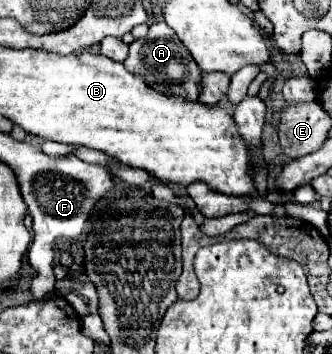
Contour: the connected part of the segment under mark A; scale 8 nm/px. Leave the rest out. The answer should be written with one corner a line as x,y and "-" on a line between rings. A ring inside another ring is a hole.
156,22
150,26
150,32
142,40
134,40
130,44
130,54
124,60
128,72
142,76
144,82
160,94
180,96
182,100
198,100
200,96
200,68
192,60
192,54
178,40
174,30
166,22
-
180,78
180,80
176,80

